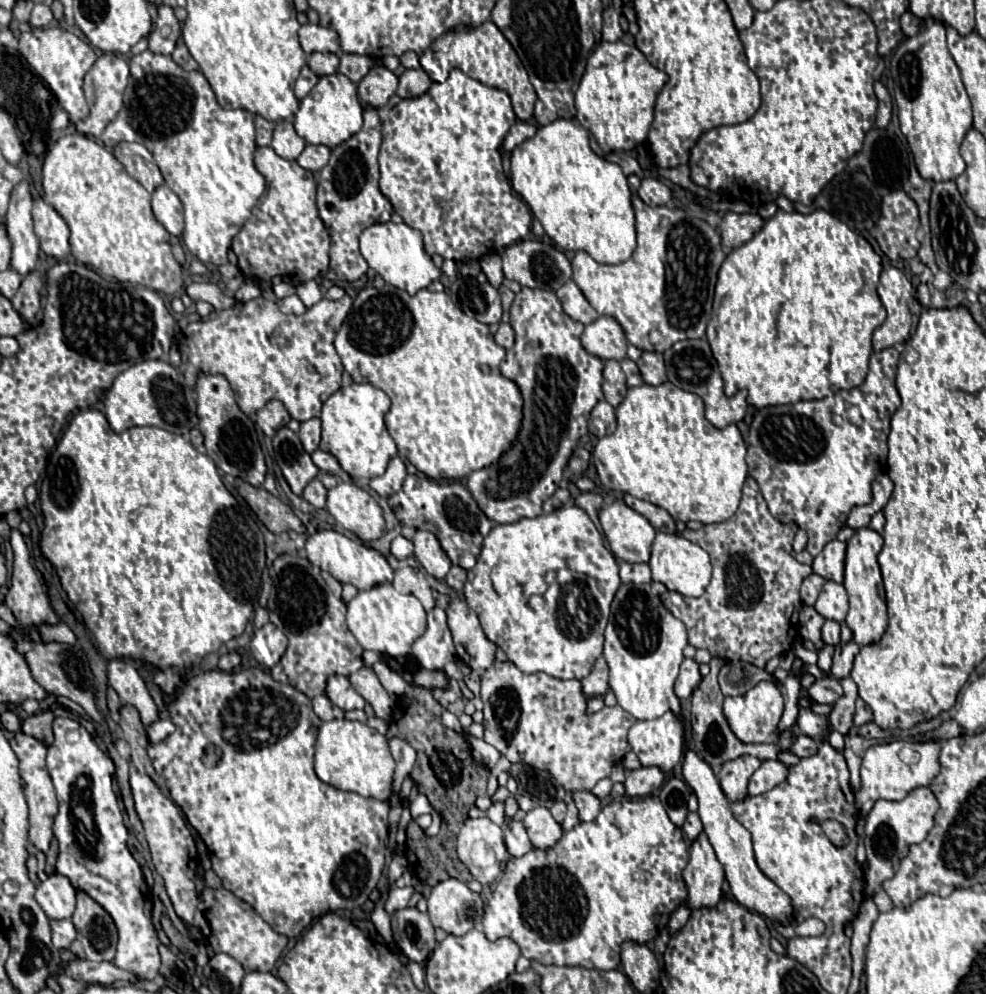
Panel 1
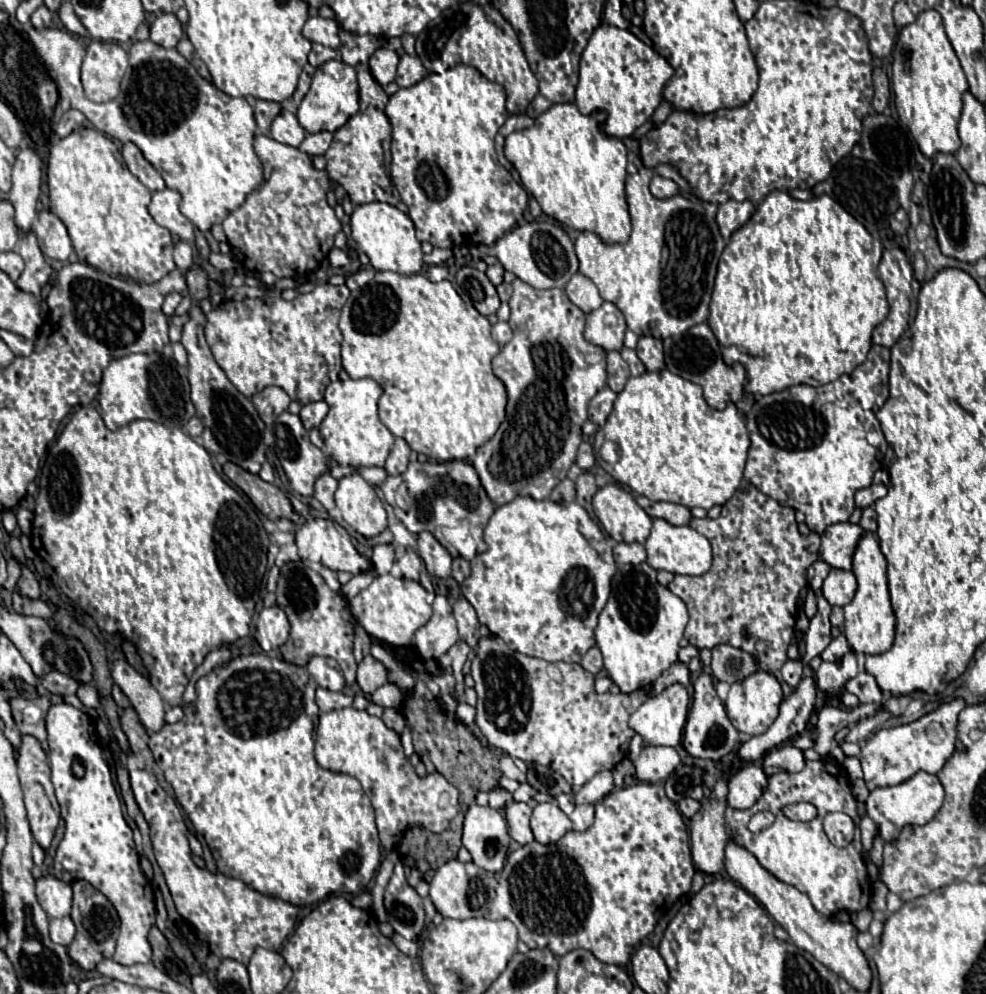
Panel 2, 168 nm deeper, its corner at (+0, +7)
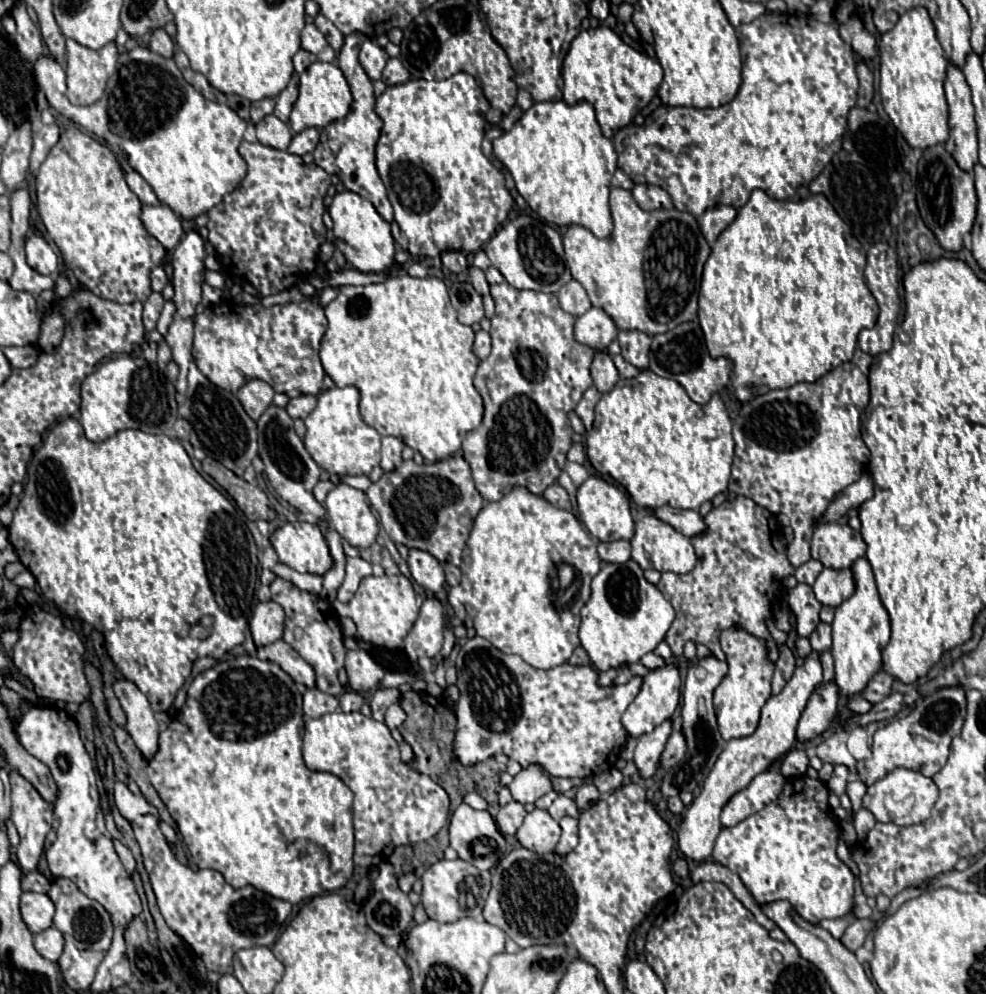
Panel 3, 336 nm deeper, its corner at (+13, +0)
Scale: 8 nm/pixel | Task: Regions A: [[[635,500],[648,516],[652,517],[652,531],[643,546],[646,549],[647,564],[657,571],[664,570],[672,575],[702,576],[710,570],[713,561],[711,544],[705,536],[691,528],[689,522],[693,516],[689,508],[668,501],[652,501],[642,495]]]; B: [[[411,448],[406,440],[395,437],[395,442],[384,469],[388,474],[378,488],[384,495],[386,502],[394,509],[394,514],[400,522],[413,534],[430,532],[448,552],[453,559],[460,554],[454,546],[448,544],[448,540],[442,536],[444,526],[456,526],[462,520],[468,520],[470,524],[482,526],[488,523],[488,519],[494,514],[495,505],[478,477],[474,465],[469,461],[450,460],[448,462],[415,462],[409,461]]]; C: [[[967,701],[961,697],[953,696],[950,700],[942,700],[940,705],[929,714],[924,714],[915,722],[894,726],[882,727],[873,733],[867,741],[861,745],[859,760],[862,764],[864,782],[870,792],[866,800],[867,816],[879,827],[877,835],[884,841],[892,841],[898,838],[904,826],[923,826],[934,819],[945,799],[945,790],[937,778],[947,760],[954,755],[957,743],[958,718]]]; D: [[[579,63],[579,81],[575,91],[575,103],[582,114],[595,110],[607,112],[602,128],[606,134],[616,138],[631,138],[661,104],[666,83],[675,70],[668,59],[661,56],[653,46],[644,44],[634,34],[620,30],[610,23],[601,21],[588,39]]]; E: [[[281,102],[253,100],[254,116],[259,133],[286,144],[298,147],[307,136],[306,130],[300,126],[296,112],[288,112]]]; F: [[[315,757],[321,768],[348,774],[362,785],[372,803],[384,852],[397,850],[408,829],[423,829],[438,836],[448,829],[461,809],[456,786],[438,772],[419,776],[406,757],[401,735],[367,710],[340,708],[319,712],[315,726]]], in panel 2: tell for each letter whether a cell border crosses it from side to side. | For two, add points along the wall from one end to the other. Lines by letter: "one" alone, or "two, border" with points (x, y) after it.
A: two, border (652, 519), (654, 517), (662, 517), (674, 525), (688, 525)
B: two, border (409, 461), (404, 471), (388, 475)
C: two, border (936, 775), (919, 769), (900, 783), (875, 787), (871, 791)
D: one
E: two, border (284, 106), (271, 121), (269, 134)
F: one

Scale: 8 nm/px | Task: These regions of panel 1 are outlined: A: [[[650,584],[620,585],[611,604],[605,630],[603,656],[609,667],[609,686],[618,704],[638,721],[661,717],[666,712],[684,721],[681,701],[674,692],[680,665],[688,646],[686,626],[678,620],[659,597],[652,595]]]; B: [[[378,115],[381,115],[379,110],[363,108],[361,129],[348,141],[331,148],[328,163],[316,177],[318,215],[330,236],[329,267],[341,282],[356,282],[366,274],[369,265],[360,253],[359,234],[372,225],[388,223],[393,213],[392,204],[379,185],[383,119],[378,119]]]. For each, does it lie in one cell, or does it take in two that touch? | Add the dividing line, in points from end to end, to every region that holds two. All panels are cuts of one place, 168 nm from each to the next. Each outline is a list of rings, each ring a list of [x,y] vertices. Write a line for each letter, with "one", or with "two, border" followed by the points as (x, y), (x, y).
A: one
B: one

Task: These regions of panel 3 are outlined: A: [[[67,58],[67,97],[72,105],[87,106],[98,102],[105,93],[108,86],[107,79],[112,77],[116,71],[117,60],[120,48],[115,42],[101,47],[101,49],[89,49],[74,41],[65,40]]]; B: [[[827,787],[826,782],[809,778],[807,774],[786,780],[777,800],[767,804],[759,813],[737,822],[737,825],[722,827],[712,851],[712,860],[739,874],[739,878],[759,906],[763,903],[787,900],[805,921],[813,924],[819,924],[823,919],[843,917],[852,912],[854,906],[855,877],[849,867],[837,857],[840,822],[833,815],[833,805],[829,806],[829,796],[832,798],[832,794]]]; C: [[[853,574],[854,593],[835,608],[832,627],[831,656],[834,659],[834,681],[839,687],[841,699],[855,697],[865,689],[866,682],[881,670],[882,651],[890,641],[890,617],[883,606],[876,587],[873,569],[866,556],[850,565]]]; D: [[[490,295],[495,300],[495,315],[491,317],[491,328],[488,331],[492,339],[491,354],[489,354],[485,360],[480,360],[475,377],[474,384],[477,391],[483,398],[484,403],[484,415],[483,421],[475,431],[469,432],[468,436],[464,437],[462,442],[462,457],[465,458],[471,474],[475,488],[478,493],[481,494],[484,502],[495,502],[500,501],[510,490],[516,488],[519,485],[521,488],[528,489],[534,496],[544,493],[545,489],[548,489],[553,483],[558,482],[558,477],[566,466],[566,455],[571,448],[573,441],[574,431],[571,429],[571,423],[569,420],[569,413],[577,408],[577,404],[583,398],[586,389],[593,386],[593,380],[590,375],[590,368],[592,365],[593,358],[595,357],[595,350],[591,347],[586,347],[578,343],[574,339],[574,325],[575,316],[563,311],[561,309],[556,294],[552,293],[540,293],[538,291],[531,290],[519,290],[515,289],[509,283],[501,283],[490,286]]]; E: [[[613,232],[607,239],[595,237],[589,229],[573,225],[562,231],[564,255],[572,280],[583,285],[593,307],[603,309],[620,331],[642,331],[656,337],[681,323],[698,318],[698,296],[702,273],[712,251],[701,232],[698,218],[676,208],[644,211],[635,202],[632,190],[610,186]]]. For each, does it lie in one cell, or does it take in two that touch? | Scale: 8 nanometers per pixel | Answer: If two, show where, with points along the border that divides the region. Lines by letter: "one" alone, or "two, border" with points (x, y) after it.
A: one
B: one
C: one
D: one
E: one

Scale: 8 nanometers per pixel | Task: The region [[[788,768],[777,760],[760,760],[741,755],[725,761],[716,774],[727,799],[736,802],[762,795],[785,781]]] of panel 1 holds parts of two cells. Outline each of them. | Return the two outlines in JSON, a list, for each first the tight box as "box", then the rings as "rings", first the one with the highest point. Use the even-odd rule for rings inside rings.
[{"box":[716,755,761,802],"rings":[[[741,755],[725,761],[716,774],[727,799],[736,802],[747,798],[748,780],[760,768],[761,760],[751,755]]]},{"box":[747,760,788,798],"rings":[[[761,760],[760,768],[748,780],[747,798],[762,795],[785,781],[788,768],[777,760]]]}]

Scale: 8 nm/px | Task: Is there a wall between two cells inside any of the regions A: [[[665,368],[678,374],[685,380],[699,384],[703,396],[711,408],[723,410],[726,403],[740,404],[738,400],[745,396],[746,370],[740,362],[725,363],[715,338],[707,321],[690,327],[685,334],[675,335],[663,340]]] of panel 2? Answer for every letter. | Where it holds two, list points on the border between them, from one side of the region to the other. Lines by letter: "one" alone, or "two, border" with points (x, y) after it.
A: one

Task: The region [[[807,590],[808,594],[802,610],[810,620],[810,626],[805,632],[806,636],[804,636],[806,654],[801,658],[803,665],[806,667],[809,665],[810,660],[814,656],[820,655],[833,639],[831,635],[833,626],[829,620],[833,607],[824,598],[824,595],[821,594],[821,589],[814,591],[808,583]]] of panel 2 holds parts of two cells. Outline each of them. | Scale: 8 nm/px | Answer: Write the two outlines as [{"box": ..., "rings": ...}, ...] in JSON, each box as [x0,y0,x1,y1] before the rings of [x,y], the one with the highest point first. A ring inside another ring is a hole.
[{"box":[802,583,818,620],"rings":[[[809,583],[807,584],[807,590],[808,594],[805,599],[804,607],[802,608],[803,612],[805,612],[805,615],[810,620],[813,616],[815,616],[816,612],[818,612],[817,606],[818,601],[816,600],[816,594],[815,591],[811,588]]]},{"box":[801,589,833,667],"rings":[[[821,589],[815,590],[815,594],[816,600],[818,601],[818,612],[810,619],[810,626],[805,632],[806,654],[801,658],[801,660],[803,660],[803,665],[806,667],[809,665],[810,660],[812,660],[814,656],[820,655],[833,639],[831,635],[833,626],[829,620],[833,607],[827,602],[826,598],[824,598],[824,595],[821,594]]]}]

